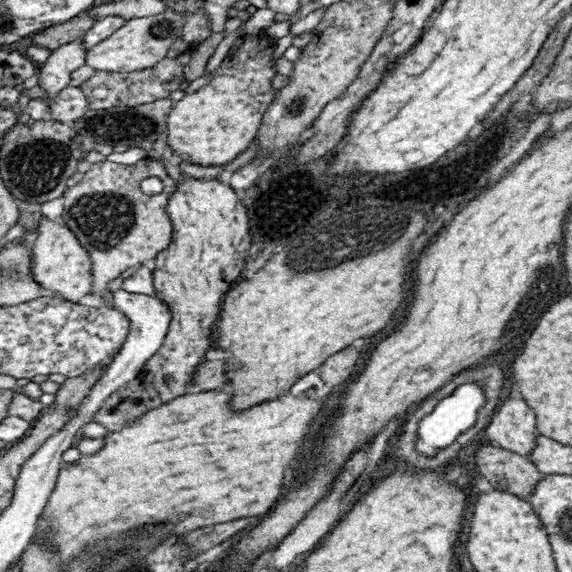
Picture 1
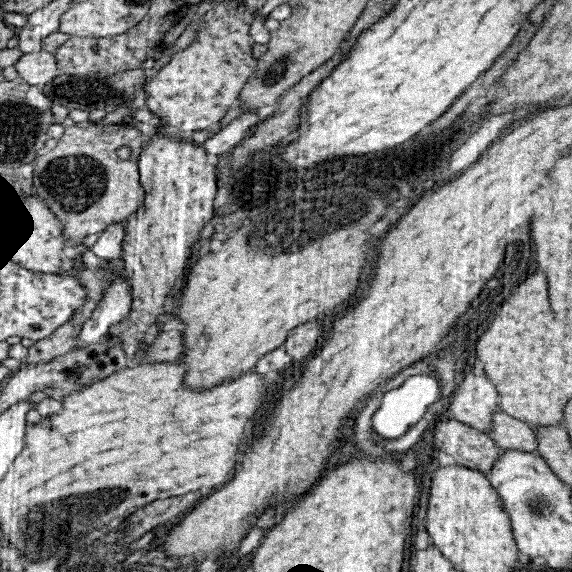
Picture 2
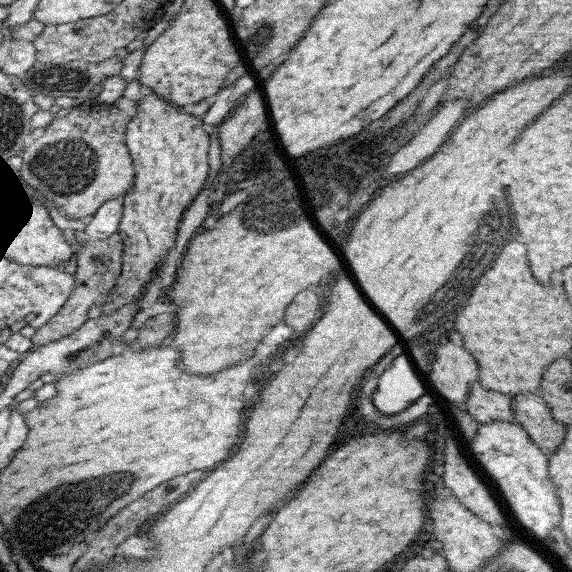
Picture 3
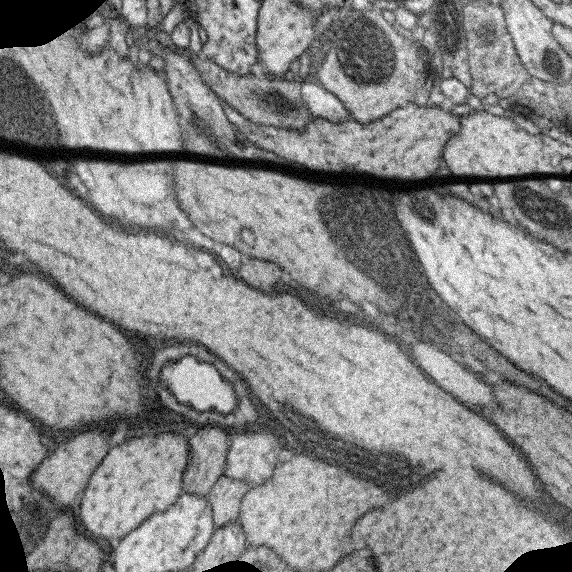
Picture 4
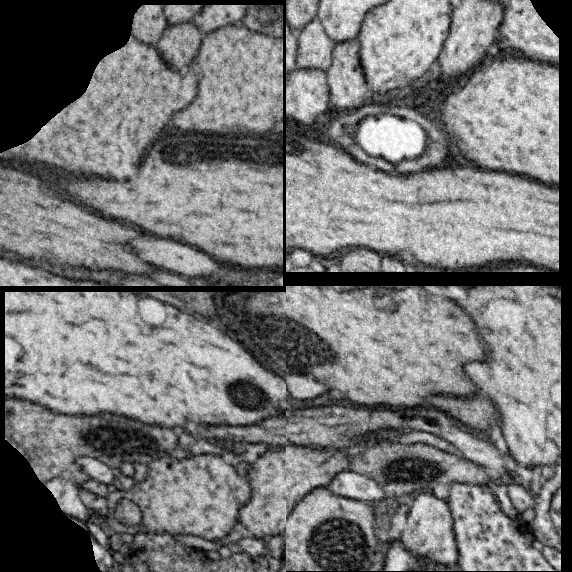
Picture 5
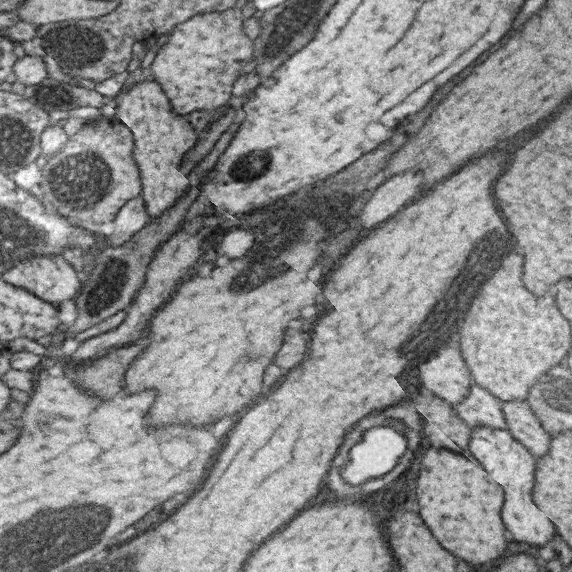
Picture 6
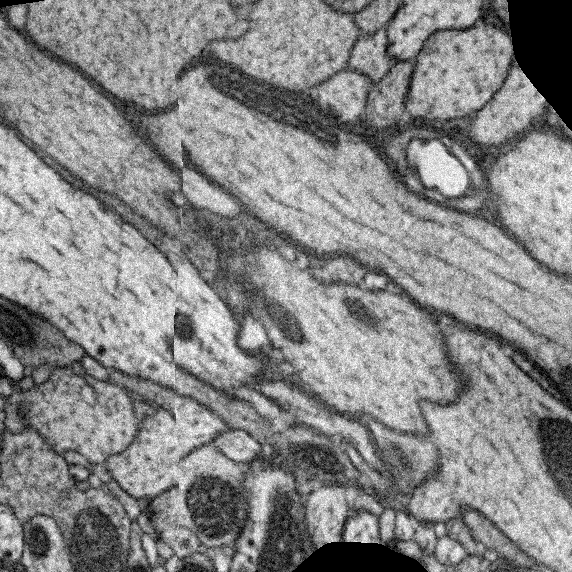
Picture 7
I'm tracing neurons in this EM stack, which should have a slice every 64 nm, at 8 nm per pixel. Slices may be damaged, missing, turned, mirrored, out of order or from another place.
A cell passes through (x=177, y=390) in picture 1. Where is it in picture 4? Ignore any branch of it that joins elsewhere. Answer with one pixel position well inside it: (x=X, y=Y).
(x=403, y=149)

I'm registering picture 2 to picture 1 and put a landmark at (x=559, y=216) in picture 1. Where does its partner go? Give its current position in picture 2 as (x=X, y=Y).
(x=532, y=197)

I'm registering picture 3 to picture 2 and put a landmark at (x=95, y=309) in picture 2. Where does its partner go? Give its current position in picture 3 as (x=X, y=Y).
(x=95, y=293)

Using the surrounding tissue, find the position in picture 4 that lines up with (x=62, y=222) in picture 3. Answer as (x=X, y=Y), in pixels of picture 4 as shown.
(x=309, y=59)

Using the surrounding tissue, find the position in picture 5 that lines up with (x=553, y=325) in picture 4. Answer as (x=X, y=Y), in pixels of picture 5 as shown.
(x=81, y=330)

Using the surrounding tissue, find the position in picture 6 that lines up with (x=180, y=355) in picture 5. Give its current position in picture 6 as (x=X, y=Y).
(x=326, y=130)

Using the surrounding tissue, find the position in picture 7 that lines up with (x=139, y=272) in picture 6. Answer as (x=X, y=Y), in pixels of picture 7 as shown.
(x=295, y=429)

